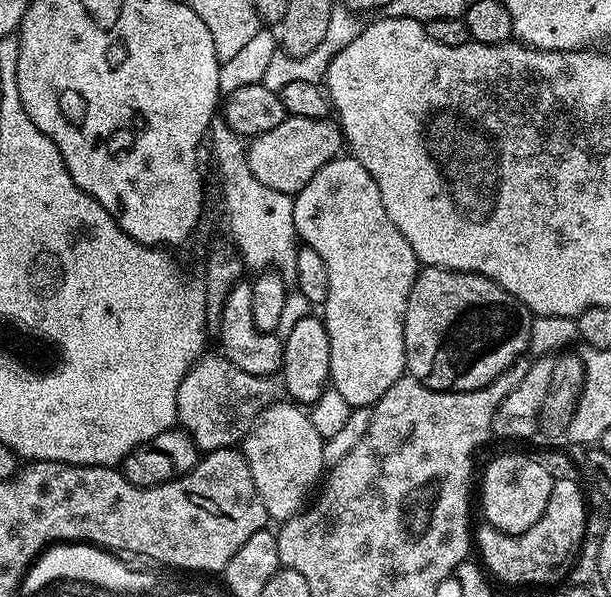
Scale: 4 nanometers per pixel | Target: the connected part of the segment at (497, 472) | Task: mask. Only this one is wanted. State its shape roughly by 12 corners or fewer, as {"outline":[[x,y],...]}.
{"outline":[[528,452],[495,458],[481,477],[484,520],[527,531],[552,477]]}

